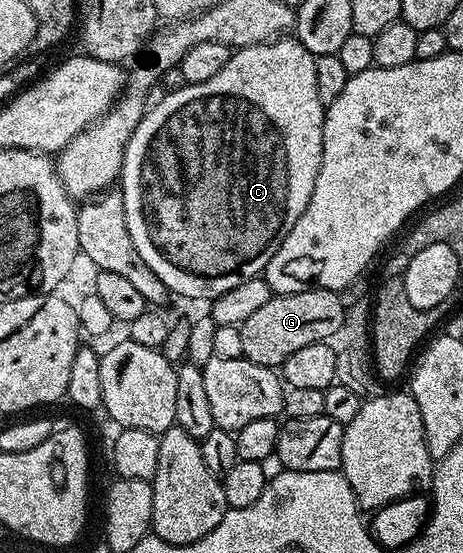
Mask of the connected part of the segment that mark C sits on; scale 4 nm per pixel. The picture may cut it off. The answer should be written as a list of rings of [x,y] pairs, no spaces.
[[[277,37],[270,43],[255,43],[233,50],[230,61],[226,61],[226,66],[216,76],[210,77],[210,81],[180,85],[177,91],[162,96],[156,104],[153,102],[145,110],[124,150],[124,164],[120,170],[118,186],[124,198],[124,216],[126,229],[130,229],[130,241],[134,241],[134,249],[138,249],[142,261],[146,261],[146,265],[158,273],[162,285],[166,285],[173,296],[211,301],[234,289],[234,285],[242,285],[242,281],[257,278],[270,257],[278,253],[278,245],[286,241],[286,233],[294,229],[294,221],[302,217],[314,193],[314,181],[318,181],[324,148],[326,104],[318,101],[318,85],[314,78],[315,60],[316,56],[310,54],[295,37]]]

